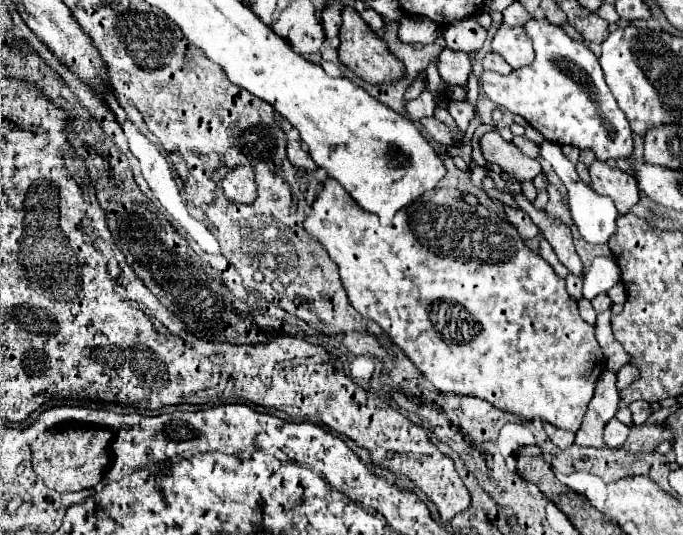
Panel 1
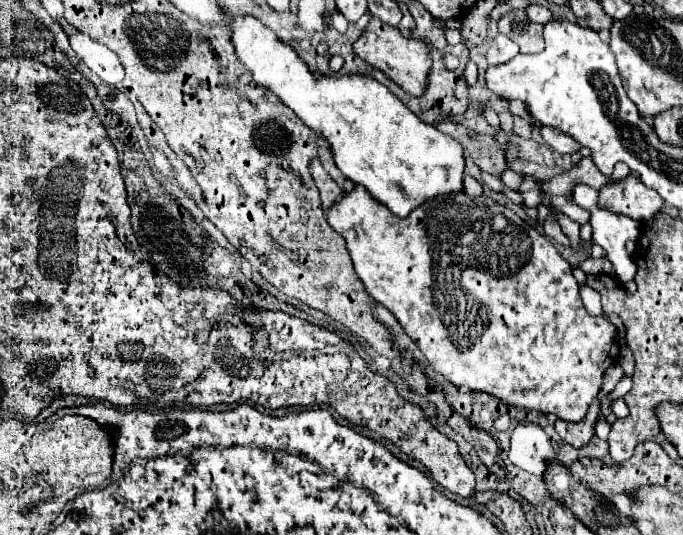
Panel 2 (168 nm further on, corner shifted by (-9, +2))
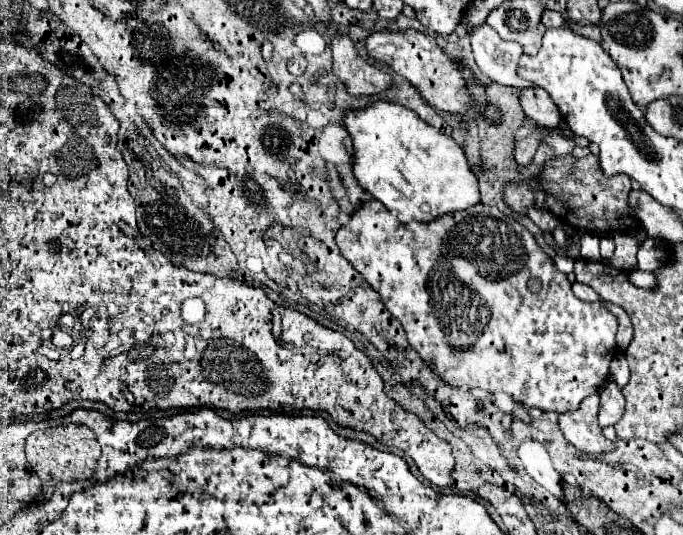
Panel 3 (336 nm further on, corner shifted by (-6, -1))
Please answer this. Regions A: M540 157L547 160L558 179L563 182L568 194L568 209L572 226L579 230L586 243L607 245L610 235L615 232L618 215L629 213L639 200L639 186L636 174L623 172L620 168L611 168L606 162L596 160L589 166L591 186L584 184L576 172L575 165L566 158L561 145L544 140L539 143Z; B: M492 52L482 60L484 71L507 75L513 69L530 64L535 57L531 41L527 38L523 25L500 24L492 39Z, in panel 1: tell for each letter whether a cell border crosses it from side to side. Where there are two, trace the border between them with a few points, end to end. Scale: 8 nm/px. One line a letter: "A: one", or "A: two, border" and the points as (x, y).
A: two, border (591, 186), (598, 193), (609, 197), (619, 214)
B: two, border (492, 52), (497, 53), (512, 69)

